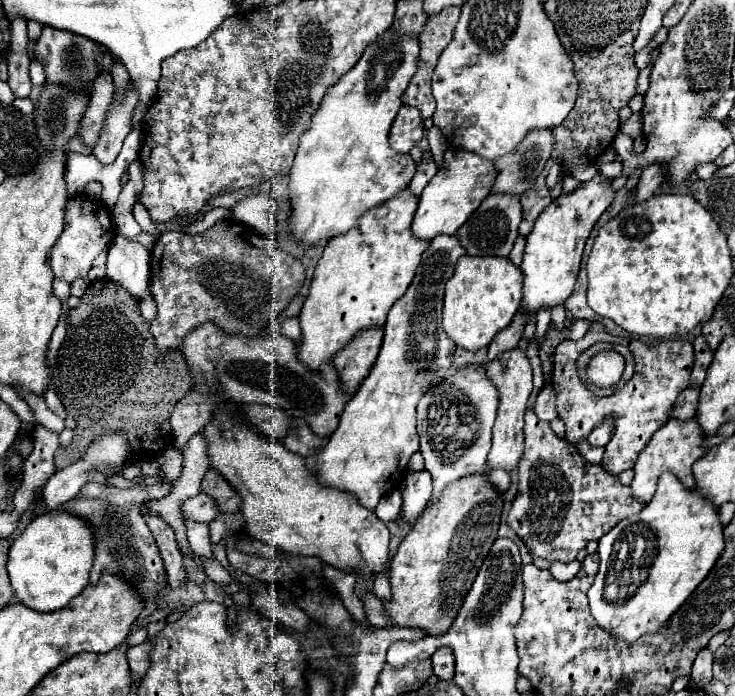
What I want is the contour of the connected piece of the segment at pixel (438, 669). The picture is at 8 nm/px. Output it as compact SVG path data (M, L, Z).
M438 648L432 656L432 668L438 680L452 680L454 678L454 654L450 648Z

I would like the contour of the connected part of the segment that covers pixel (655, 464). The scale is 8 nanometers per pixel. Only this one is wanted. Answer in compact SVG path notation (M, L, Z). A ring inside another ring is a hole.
M688 420L688 422L666 422L664 428L656 430L654 438L648 442L648 448L644 448L640 452L640 458L634 466L634 480L630 484L634 498L640 500L642 504L650 502L654 492L656 492L656 482L660 478L662 472L670 470L672 474L676 474L680 478L680 482L684 482L684 486L692 488L694 486L694 478L692 478L692 464L706 454L706 446L710 444L708 438L704 438L704 434L700 434L700 426L696 426L696 420Z

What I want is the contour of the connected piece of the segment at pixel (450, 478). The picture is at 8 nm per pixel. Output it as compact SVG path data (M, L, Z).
M480 364L468 366L464 370L458 370L454 376L448 378L448 382L440 382L436 390L430 390L424 394L418 402L418 436L420 436L420 452L424 456L424 470L430 472L434 480L434 494L432 500L438 498L438 494L450 484L464 476L484 472L486 468L486 456L490 452L492 444L492 426L496 420L496 408L498 408L498 394L492 386L486 368Z

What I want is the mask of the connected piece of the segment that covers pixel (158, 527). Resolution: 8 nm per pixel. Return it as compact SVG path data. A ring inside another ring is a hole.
M146 516L146 524L148 524L150 532L154 534L156 545L162 554L166 576L168 576L168 586L170 588L182 586L182 582L186 582L188 576L186 576L186 568L182 562L178 542L174 538L174 530L158 516Z

